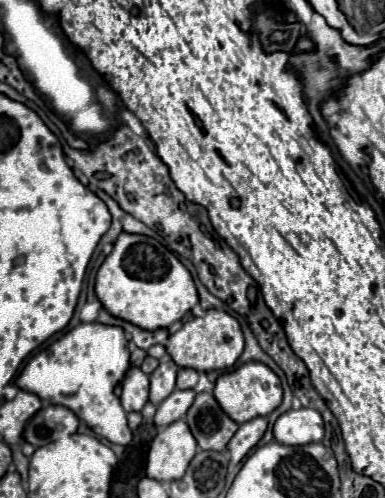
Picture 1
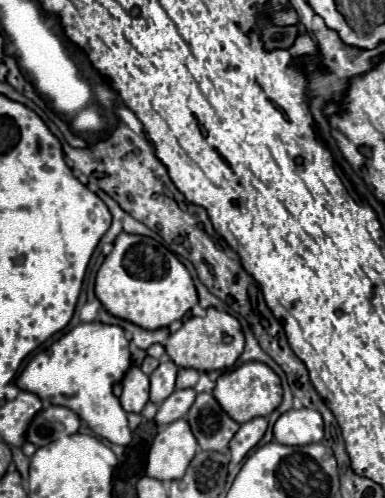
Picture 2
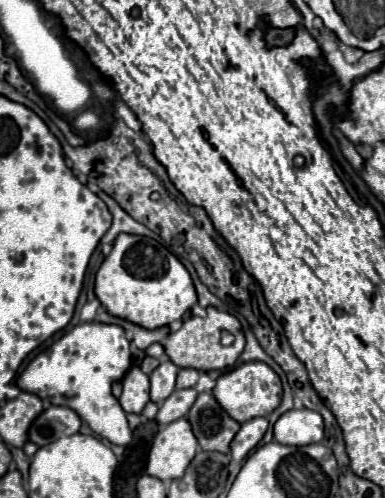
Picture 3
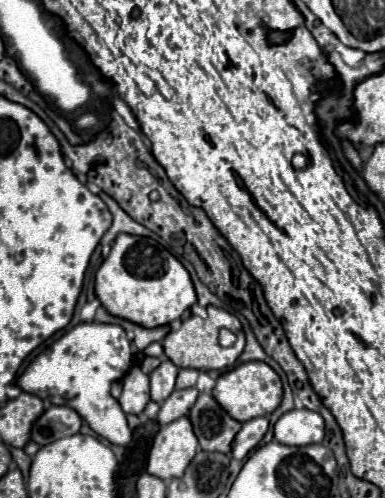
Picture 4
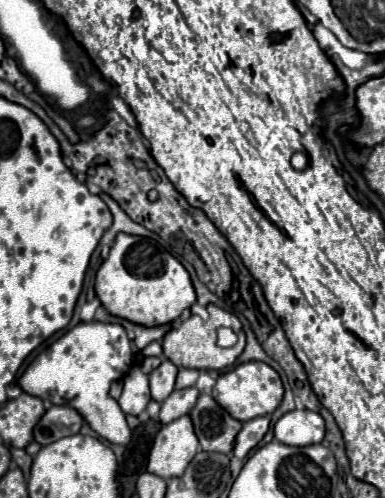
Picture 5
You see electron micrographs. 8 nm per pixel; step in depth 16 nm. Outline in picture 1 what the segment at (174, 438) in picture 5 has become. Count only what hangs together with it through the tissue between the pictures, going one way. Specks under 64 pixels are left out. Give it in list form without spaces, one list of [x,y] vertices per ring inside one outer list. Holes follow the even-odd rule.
[[[184,420],[164,426],[152,440],[146,476],[160,482],[180,480],[196,454],[196,438]]]

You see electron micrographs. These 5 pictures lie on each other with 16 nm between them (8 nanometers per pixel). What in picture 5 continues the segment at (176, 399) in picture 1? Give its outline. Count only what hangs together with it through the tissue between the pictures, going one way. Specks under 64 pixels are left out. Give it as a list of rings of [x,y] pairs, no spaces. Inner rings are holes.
[[[190,386],[190,388],[184,388],[184,390],[174,390],[164,402],[162,402],[162,410],[160,410],[160,422],[162,424],[168,424],[184,414],[188,414],[196,400],[200,396],[200,390],[196,386]]]

